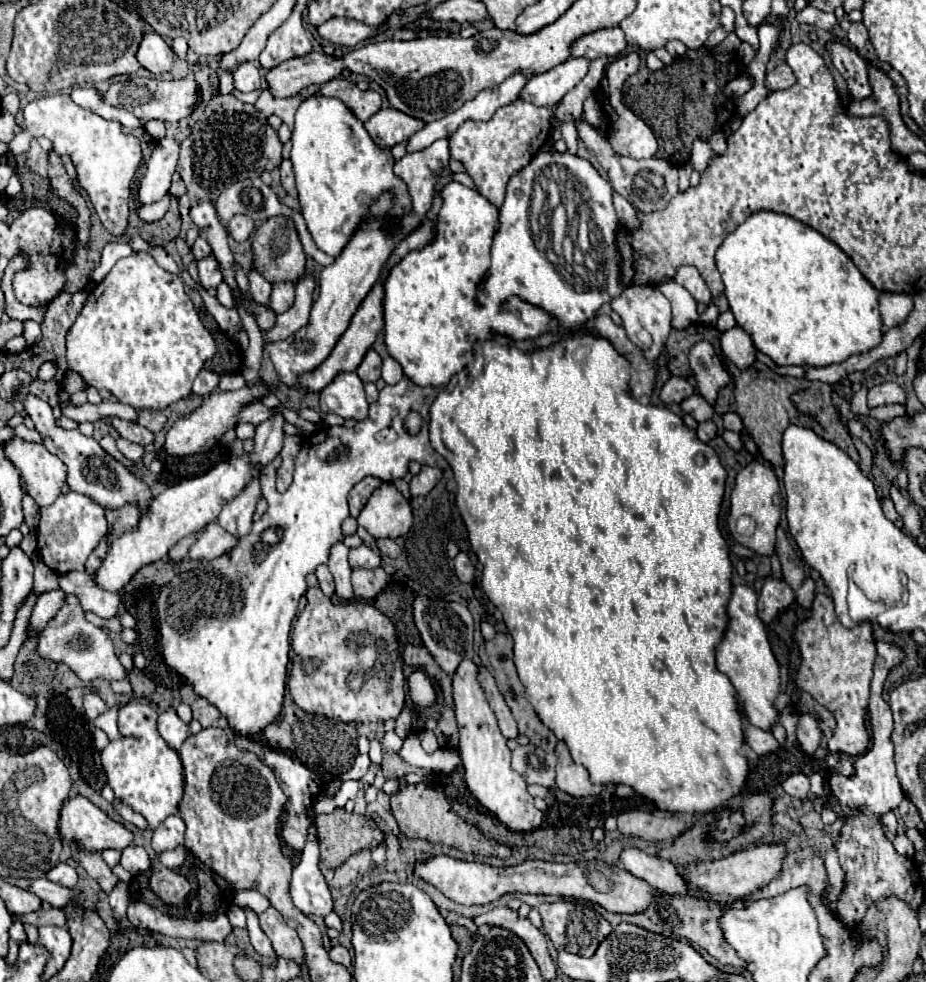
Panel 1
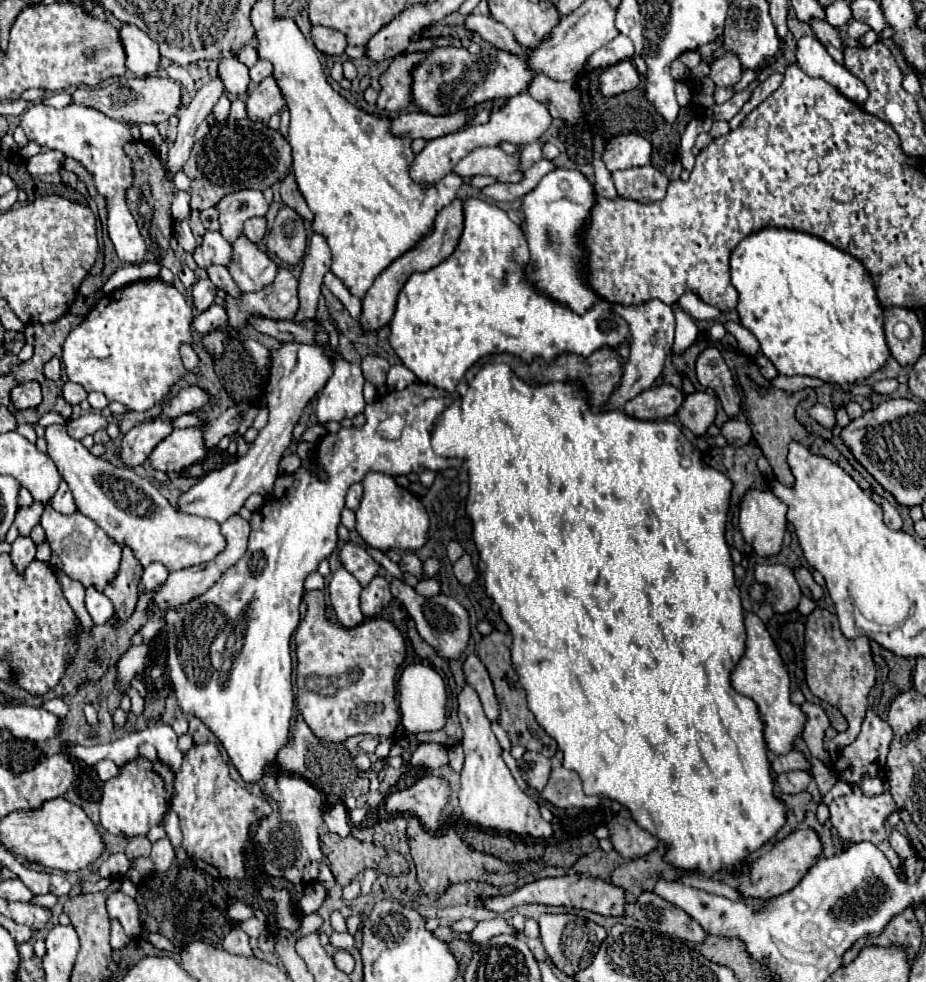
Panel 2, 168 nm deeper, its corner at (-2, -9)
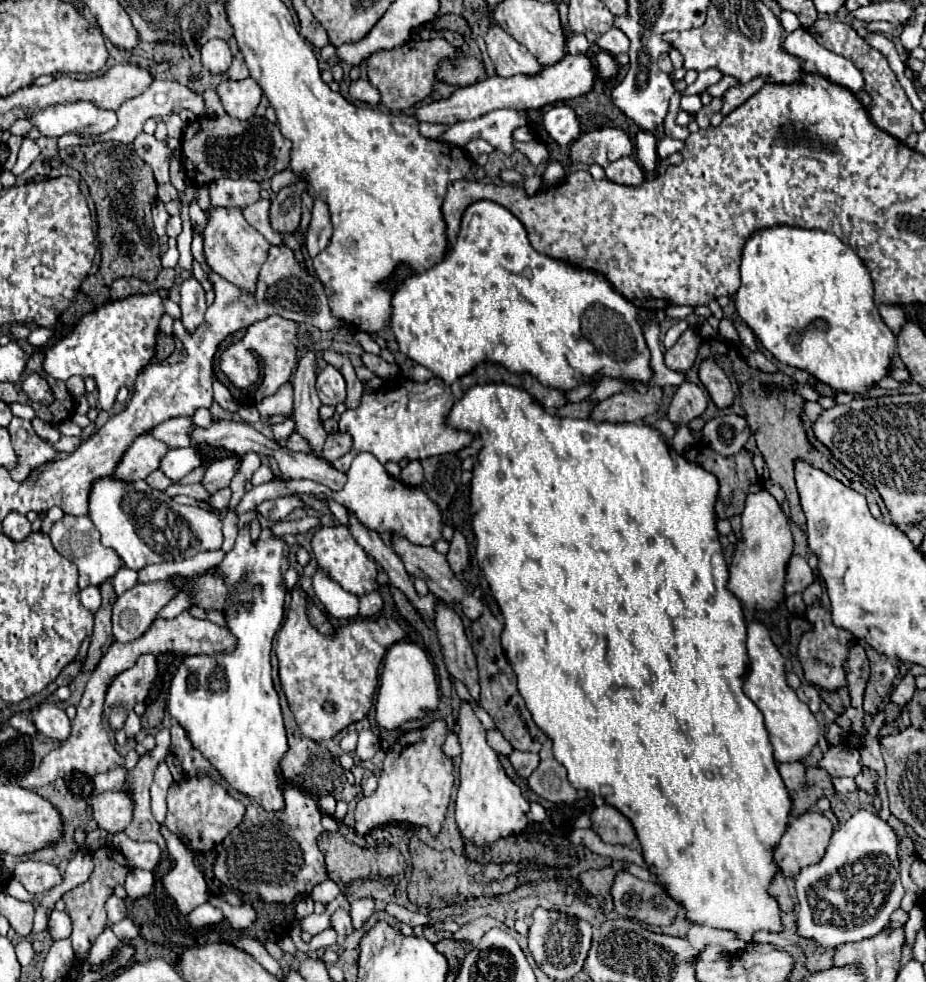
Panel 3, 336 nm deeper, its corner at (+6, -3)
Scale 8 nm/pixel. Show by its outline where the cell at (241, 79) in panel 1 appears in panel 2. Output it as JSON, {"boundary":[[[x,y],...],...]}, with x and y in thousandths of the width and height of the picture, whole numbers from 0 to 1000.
{"boundary":[[[254,58],[249,60],[239,60],[237,64],[237,78],[243,82],[243,91],[258,101],[265,101],[269,91],[271,91],[271,80],[269,80],[269,68],[258,64]]]}

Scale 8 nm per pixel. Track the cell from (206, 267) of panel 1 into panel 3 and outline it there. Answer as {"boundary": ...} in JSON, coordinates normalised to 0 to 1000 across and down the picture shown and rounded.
{"boundary":[[[200,284],[195,290],[195,329],[202,339],[208,339],[217,329],[221,321],[221,296],[213,284]]]}

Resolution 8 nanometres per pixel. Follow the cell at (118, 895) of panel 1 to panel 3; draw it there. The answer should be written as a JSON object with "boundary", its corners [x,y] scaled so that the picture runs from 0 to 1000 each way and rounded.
{"boundary":[[[116,944],[116,946],[103,956],[103,960],[98,962],[96,973],[94,973],[94,979],[96,979],[98,983],[116,981],[116,979],[124,973],[124,968],[129,966],[129,962],[131,962],[131,958],[129,958],[129,956],[124,954],[124,950]]]}

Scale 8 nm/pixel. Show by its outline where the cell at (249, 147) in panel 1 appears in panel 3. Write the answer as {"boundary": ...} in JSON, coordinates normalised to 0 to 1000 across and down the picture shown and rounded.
{"boundary":[[[241,119],[228,125],[224,121],[217,121],[215,131],[202,129],[198,135],[195,162],[202,180],[211,188],[221,188],[239,180],[271,182],[282,186],[312,170],[312,156],[314,156],[314,144],[308,142],[301,129],[288,123],[286,119],[271,119],[265,123]]]}

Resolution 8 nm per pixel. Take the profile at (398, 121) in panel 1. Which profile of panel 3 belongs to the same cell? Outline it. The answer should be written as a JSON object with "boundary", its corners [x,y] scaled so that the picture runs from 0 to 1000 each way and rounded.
{"boundary":[[[623,54],[623,56],[612,56],[604,64],[595,68],[586,68],[580,76],[554,76],[550,80],[543,78],[526,78],[522,82],[515,82],[506,89],[494,91],[485,101],[472,103],[465,107],[457,107],[450,111],[450,121],[461,123],[461,125],[496,125],[504,121],[515,121],[519,117],[526,117],[537,111],[584,111],[589,107],[597,107],[602,103],[612,103],[627,99],[640,91],[645,72],[643,66],[638,64],[636,56]]]}

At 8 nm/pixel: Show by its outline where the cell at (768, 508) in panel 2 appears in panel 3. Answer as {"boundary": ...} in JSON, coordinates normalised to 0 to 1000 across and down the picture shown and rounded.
{"boundary":[[[824,498],[807,504],[800,526],[800,549],[794,553],[785,600],[809,620],[835,622],[848,610],[848,581],[856,565],[856,545],[852,539],[852,529],[837,506]]]}

